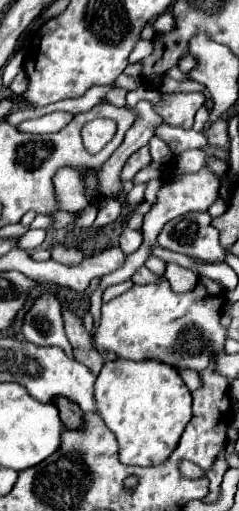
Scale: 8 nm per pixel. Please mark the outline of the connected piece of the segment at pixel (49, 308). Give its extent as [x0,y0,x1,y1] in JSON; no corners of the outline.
[22,294,72,356]

